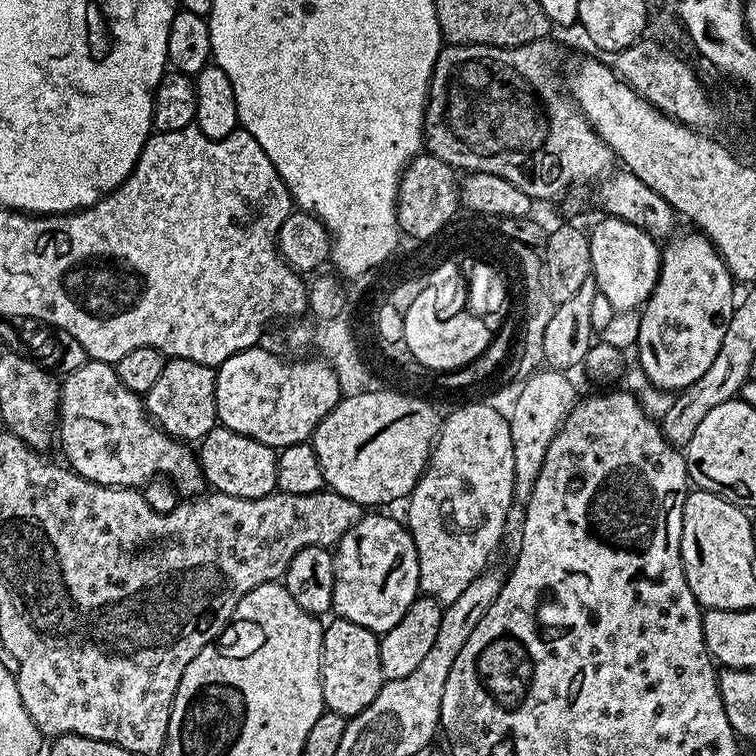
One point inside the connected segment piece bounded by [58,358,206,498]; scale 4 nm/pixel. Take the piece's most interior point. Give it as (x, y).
(108, 438)

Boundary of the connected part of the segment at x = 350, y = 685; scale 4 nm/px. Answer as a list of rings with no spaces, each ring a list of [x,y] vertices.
[[[333,619],[332,625],[324,628],[324,645],[320,651],[320,681],[324,691],[324,706],[329,712],[337,712],[345,718],[356,716],[374,698],[384,685],[380,636],[349,620]]]

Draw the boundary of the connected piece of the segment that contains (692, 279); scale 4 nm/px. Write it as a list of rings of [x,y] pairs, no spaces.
[[[696,230],[691,231],[692,232],[686,233],[685,236],[679,236],[679,234],[673,235],[671,239],[663,245],[660,258],[660,277],[654,286],[652,296],[643,304],[642,311],[639,313],[640,329],[638,330],[638,338],[634,347],[634,352],[640,355],[638,367],[645,371],[646,377],[652,385],[656,385],[661,389],[683,390],[689,388],[691,384],[698,382],[698,378],[702,378],[702,374],[706,374],[706,370],[710,370],[710,366],[718,354],[718,346],[722,346],[722,334],[726,334],[726,326],[730,322],[734,307],[734,299],[732,300],[732,287],[734,287],[734,281],[732,275],[728,272],[728,268],[724,264],[723,258],[717,254],[716,248],[708,241],[707,236]]]

